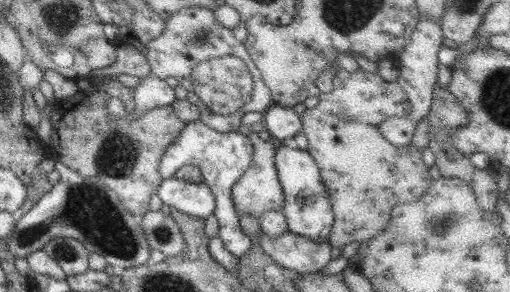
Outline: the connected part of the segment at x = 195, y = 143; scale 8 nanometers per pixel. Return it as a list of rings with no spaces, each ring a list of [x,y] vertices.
[[[199,121],[186,123],[184,128],[176,136],[160,157],[158,173],[160,178],[168,180],[174,178],[176,170],[184,165],[196,166],[214,197],[214,210],[218,224],[216,235],[222,240],[224,248],[236,257],[242,257],[250,250],[250,239],[238,226],[238,216],[234,211],[231,189],[240,179],[240,176],[249,168],[253,148],[249,138],[240,134],[237,130],[230,132],[218,132]]]

